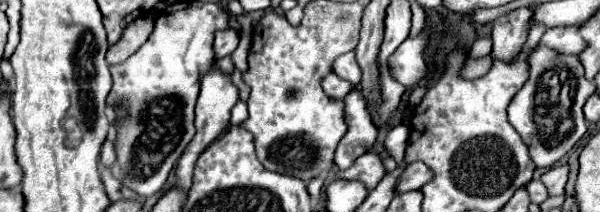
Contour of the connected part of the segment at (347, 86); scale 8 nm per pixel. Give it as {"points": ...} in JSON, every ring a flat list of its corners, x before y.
{"points":[[334,73,326,75,324,81,322,81,324,93,326,93,328,97,332,97,332,99,344,99,344,95,348,95,348,91,352,91,352,87,354,87,352,83,340,79,340,77,334,75]]}

